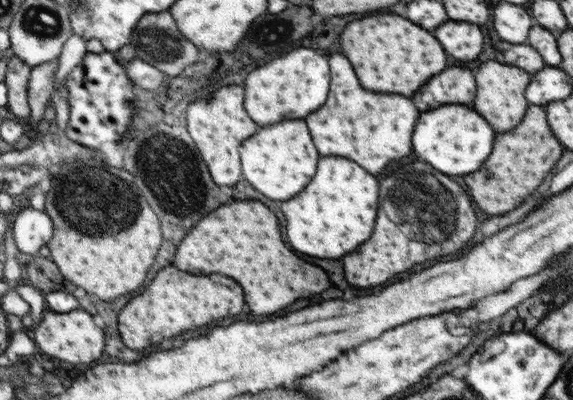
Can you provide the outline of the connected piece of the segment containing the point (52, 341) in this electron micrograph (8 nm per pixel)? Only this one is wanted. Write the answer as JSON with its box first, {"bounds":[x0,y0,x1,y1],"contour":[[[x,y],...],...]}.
{"bounds":[30,310,105,368],"contour":[[[73,310],[73,312],[57,314],[57,312],[45,311],[43,314],[41,324],[30,330],[30,335],[45,354],[71,364],[78,364],[82,368],[85,368],[89,362],[98,360],[103,354],[105,334],[101,328],[95,326],[95,320],[89,312]]]}

